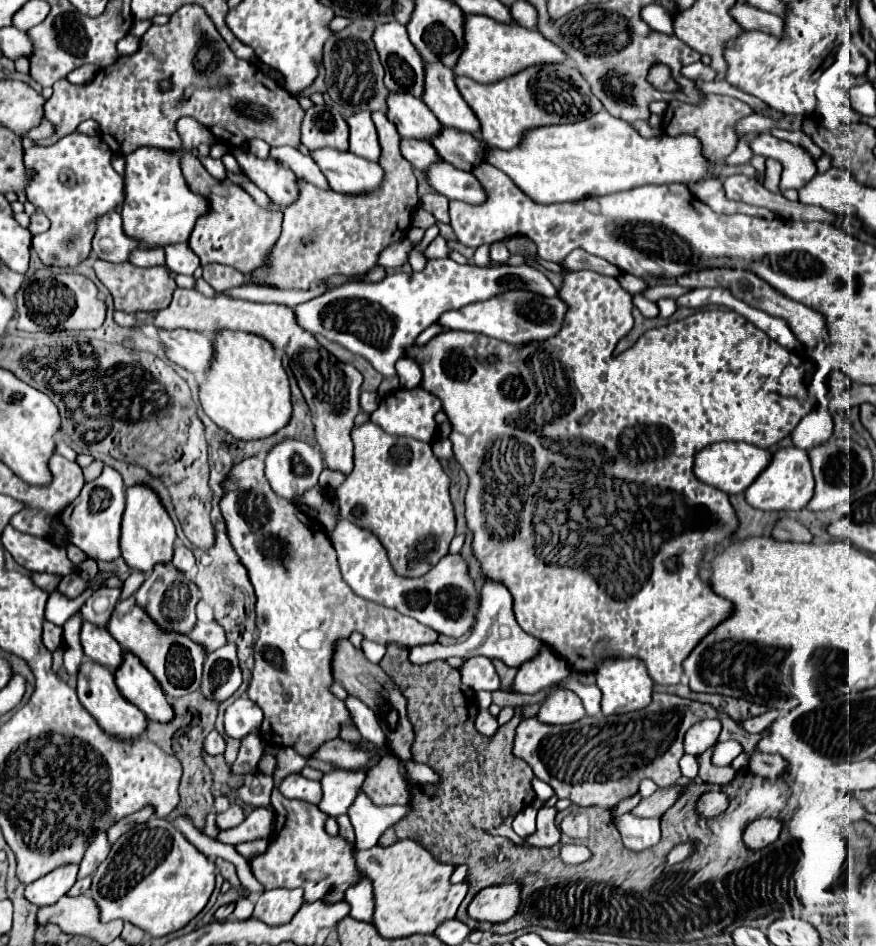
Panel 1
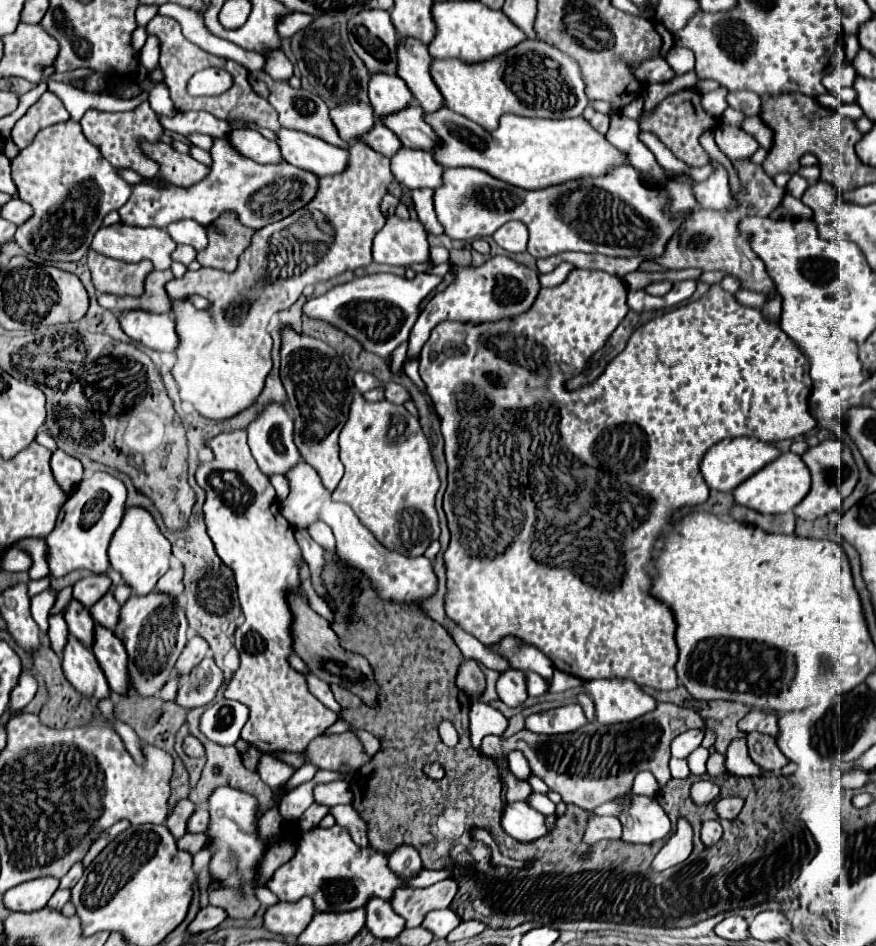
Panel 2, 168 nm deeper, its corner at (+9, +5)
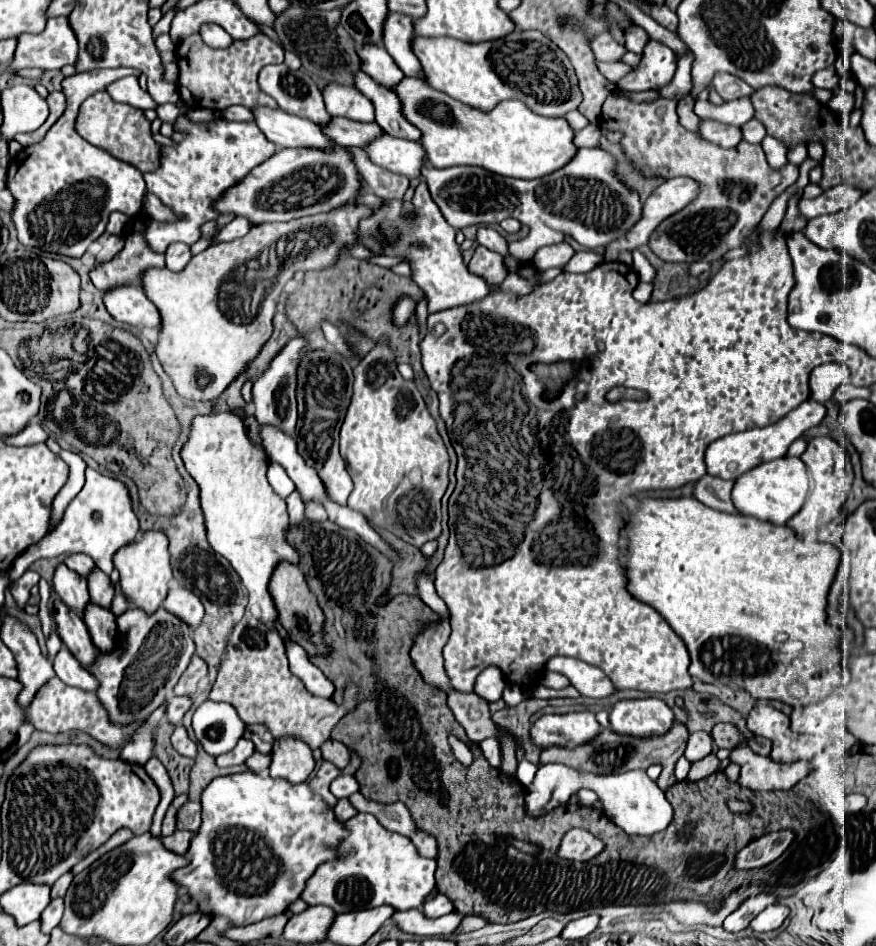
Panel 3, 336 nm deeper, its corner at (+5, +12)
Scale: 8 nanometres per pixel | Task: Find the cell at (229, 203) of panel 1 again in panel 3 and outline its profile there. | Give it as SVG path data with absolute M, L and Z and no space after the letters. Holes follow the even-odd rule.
M105 90L91 94L79 108L75 130L93 146L109 152L121 162L135 166L141 172L151 172L159 166L159 144L151 138L151 122L143 116L143 110L129 104L115 102Z

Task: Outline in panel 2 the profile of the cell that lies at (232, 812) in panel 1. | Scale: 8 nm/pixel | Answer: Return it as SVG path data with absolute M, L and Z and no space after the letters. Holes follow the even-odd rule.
M197 809L197 811L191 815L191 821L189 821L187 831L189 831L189 833L209 831L209 811L207 811L207 809Z

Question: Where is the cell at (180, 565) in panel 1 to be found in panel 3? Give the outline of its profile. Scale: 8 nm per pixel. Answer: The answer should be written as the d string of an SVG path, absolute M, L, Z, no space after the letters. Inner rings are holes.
M171 588L163 602L163 608L185 622L191 630L197 630L205 616L205 608L199 598L193 592L185 592L183 588Z

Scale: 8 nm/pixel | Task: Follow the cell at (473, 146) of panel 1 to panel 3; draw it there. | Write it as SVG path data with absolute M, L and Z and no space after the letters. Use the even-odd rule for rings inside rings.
M361 70L355 72L355 88L359 88L373 102L375 112L377 112L375 122L383 128L383 132L397 136L397 138L419 142L419 138L421 138L419 130L415 130L415 126L411 126L403 118L403 114L399 110L399 98L395 98L395 94L391 94L391 90L377 84L371 76L367 76Z

